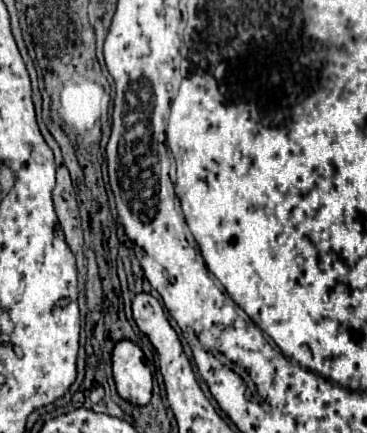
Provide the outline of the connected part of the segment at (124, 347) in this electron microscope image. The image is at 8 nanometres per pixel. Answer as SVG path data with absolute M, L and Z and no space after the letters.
M130 340L118 342L112 354L112 366L118 394L130 404L146 406L152 398L152 372L144 364L142 350Z

